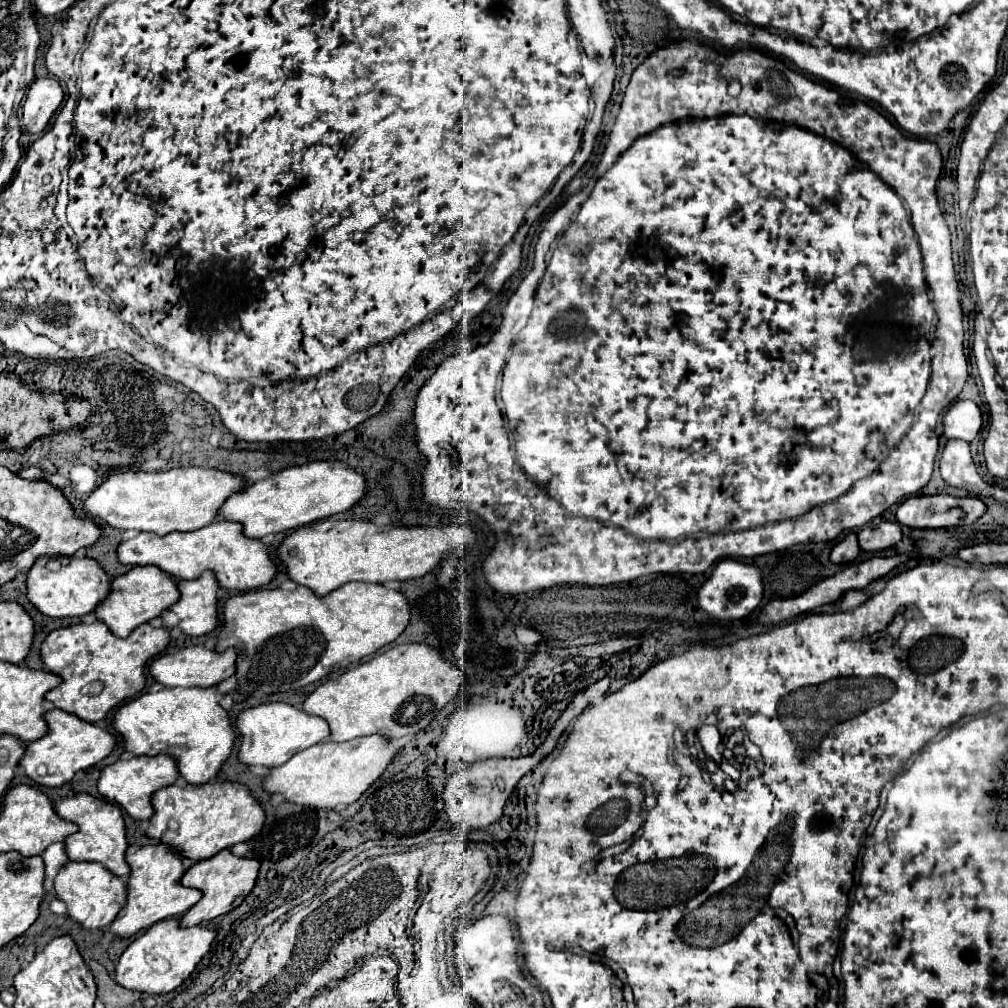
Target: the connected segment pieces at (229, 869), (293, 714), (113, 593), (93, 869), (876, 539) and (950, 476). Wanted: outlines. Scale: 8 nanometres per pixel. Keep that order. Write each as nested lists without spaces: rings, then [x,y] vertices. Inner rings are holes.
[[[221,850],[219,854],[215,854],[209,860],[199,860],[197,864],[193,864],[191,868],[185,870],[181,884],[189,886],[189,888],[197,888],[203,892],[201,900],[189,908],[183,916],[181,916],[181,926],[189,928],[189,926],[199,926],[203,922],[215,920],[227,912],[231,912],[233,908],[237,908],[245,896],[253,890],[255,880],[257,880],[257,870],[259,870],[259,862],[251,860],[251,858],[237,858],[233,856],[229,850]]]
[[[271,702],[271,704],[247,708],[237,716],[235,726],[241,738],[237,758],[245,766],[267,766],[267,768],[281,766],[293,754],[313,744],[319,744],[329,736],[329,726],[323,718],[305,714],[303,710],[297,710],[295,706],[283,702]]]
[[[135,566],[111,582],[109,594],[97,604],[93,614],[97,620],[105,622],[113,634],[127,636],[137,626],[159,617],[173,602],[177,602],[177,580],[157,570],[157,566]]]
[[[67,862],[61,866],[61,870],[55,876],[55,894],[61,902],[67,906],[67,914],[79,922],[87,930],[107,928],[121,906],[125,906],[127,900],[127,884],[123,878],[113,876],[109,870],[105,870],[101,864],[93,862]]]
[[[873,520],[865,524],[859,532],[859,546],[865,552],[881,552],[895,546],[901,540],[901,528],[889,520]]]
[[[949,440],[941,452],[941,478],[955,488],[963,488],[969,494],[983,498],[989,494],[991,486],[981,480],[975,470],[975,462],[969,452],[969,444],[961,440]]]

